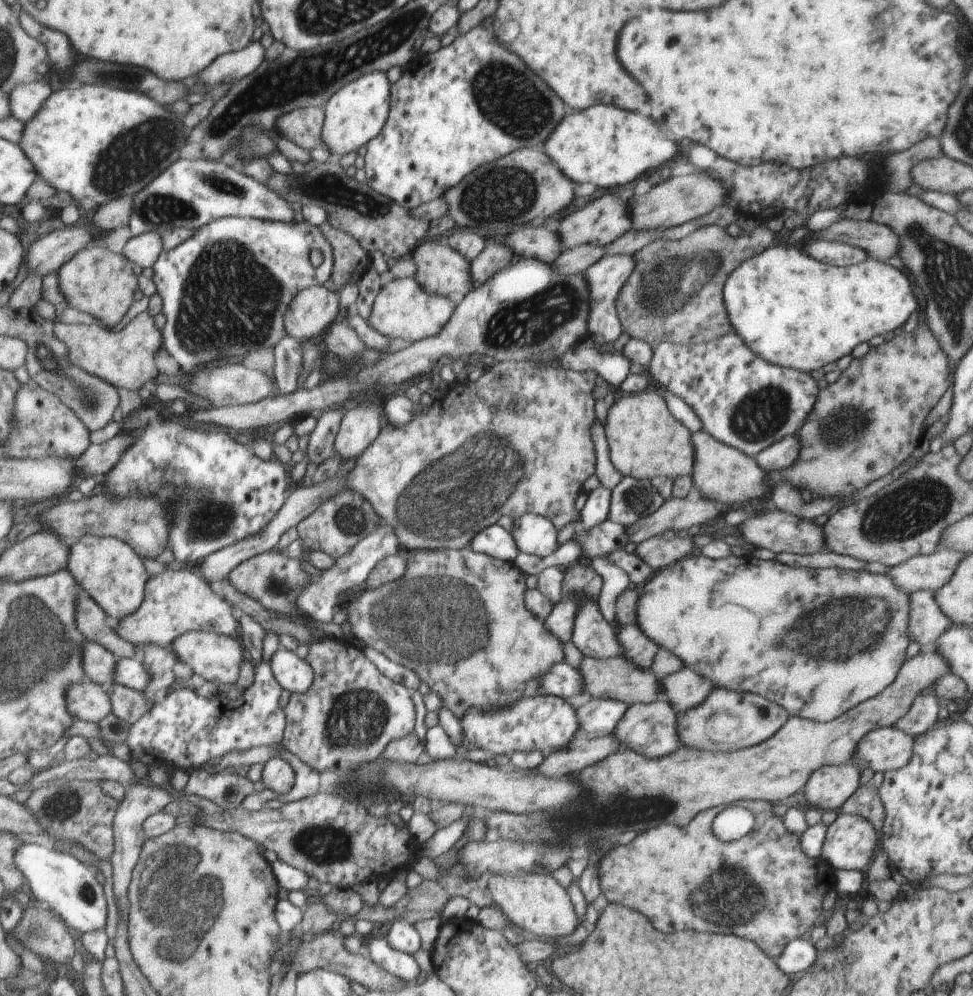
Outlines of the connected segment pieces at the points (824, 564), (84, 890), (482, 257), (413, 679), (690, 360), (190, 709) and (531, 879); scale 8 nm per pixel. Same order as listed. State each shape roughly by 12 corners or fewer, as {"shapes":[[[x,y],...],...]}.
{"shapes":[[[831,551],[778,553],[776,560],[800,569],[864,570],[866,562]],[[23,841],[13,862],[33,901],[80,933],[104,928],[104,888],[86,864]],[[486,239],[471,261],[475,288],[509,266],[516,255],[505,243]],[[364,646],[363,654],[387,678],[412,692],[421,681],[414,671],[377,649]],[[735,332],[654,346],[652,377],[754,458],[820,392]],[[268,661],[237,701],[184,688],[131,726],[148,767],[196,772],[280,743],[283,689]],[[550,873],[492,875],[516,926],[551,942],[579,925]]]}

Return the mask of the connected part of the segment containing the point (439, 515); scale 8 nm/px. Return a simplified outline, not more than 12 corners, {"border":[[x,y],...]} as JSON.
{"border":[[498,361],[296,485],[202,560],[222,581],[329,497],[402,551],[503,515],[558,530],[595,474],[597,374]]}

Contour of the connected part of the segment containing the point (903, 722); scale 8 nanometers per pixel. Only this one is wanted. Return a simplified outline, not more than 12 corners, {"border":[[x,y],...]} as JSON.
{"border":[[932,691],[920,694],[894,727],[914,737],[939,720]]}

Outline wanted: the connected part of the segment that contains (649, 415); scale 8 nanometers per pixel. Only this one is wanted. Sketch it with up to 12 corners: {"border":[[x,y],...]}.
{"border":[[646,389],[617,393],[605,434],[624,476],[692,476],[693,434]]}

